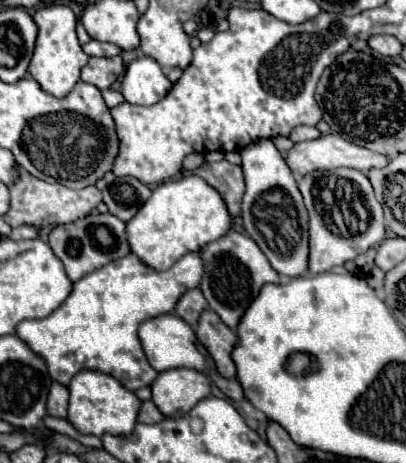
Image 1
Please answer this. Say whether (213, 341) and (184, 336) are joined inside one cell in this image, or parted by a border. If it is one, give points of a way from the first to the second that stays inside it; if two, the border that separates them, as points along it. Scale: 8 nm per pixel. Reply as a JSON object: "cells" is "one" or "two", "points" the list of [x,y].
{"cells":"two","points":[[194,329],[203,348],[206,348],[207,352],[212,356],[220,377]]}

